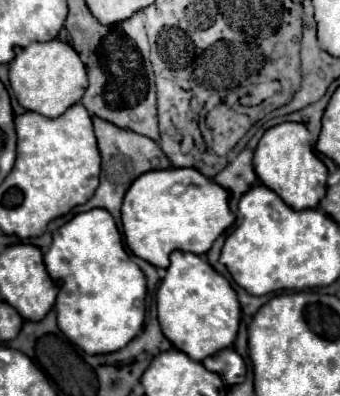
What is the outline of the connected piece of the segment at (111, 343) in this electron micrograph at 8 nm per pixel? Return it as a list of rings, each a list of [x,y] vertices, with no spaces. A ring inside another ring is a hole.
[[[107,209],[79,213],[53,231],[45,267],[51,279],[61,281],[55,303],[57,325],[79,349],[91,355],[113,353],[141,331],[145,319],[145,275],[127,255]]]

